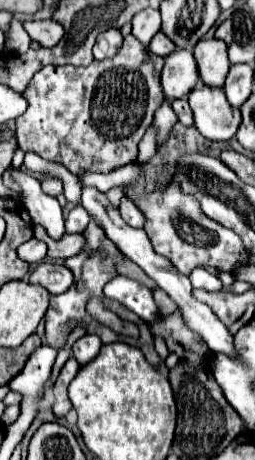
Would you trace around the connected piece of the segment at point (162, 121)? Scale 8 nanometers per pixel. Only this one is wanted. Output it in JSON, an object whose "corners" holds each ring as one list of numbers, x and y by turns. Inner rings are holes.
{"corners":[[164,102,164,104,158,108,158,112,154,114,154,122,152,122,154,128,156,128,156,134,158,134,156,140,158,140,158,142,160,142,160,140,166,142,176,122,178,122,178,118,176,118,174,110,170,108,168,102]]}

